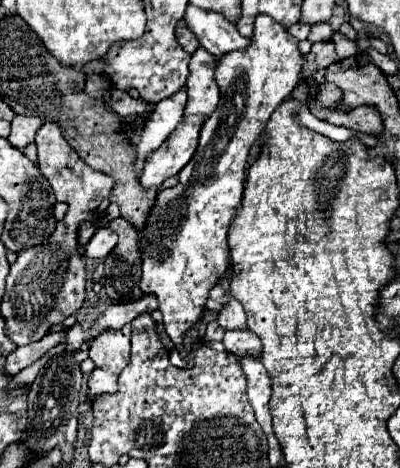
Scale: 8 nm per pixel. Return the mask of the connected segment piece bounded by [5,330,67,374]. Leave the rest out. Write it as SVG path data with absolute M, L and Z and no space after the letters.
M67 330L61 332L49 332L47 336L43 336L41 340L27 344L27 346L19 346L15 352L9 354L7 364L5 364L5 372L7 374L17 374L19 370L27 368L29 364L33 364L37 358L41 358L45 352L49 352L55 344L63 342L67 336Z

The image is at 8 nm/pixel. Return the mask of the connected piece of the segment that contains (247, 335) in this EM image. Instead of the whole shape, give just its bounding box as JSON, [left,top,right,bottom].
[223,328,261,356]

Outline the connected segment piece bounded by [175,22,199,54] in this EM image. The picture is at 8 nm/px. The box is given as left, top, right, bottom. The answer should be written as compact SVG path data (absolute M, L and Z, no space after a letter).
M179 22L179 24L177 24L175 36L177 36L177 42L181 44L181 48L183 48L185 52L193 54L193 52L199 48L197 38L193 36L193 32L189 32L189 28L187 28L187 24L185 24L185 22Z

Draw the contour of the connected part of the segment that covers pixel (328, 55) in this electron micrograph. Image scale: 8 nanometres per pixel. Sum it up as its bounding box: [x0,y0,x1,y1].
[311,42,337,70]

